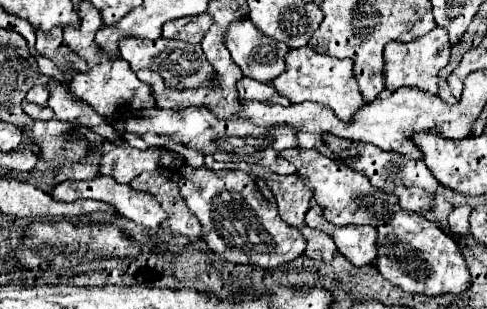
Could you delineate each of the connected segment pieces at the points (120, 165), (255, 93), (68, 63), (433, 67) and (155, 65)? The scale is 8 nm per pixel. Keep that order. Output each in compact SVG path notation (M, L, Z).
M73 124L73 130L89 140L91 150L101 152L101 164L99 164L101 176L111 174L117 182L129 184L141 172L161 168L161 148L159 146L151 146L147 150L137 150L137 148L131 148L129 144L115 146L85 126Z
M243 78L237 84L237 90L239 90L241 100L257 100L257 102L263 102L263 104L281 104L281 106L291 104L285 96L277 94L277 90L273 90L273 86L257 82L253 78Z
M57 26L49 32L45 30L35 30L37 32L37 50L53 60L57 64L59 70L65 72L65 76L71 80L75 76L75 70L77 72L87 72L87 62L81 60L81 56L77 56L63 40L63 28Z
M435 28L429 34L413 40L413 42L389 42L385 46L385 84L387 90L395 92L403 86L415 86L425 92L437 94L437 74L443 66L447 66L451 56L451 42L445 28Z
M125 36L119 40L119 54L123 60L129 62L131 70L157 70L167 86L177 86L177 90L183 88L193 88L193 86L203 86L209 78L213 78L213 68L209 62L205 62L205 54L201 50L201 44L185 44L181 40L145 40L145 38L133 38Z

